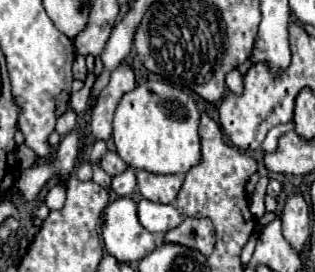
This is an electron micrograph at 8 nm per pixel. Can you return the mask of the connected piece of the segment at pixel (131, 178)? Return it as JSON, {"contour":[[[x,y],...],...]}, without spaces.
{"contour":[[[128,166],[124,172],[116,174],[112,178],[112,190],[118,194],[118,196],[126,196],[126,194],[132,194],[136,188],[136,170],[132,166]]]}

